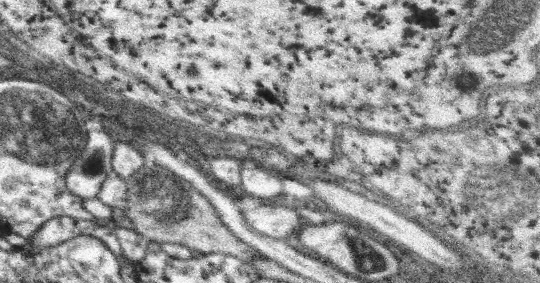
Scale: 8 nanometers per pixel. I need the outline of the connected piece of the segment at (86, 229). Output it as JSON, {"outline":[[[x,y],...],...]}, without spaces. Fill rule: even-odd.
{"outline":[[[61,216],[47,220],[37,232],[33,234],[30,241],[37,246],[57,246],[66,240],[71,240],[79,235],[91,236],[103,241],[113,254],[120,256],[122,248],[113,228],[99,226],[96,220],[83,220]]]}

